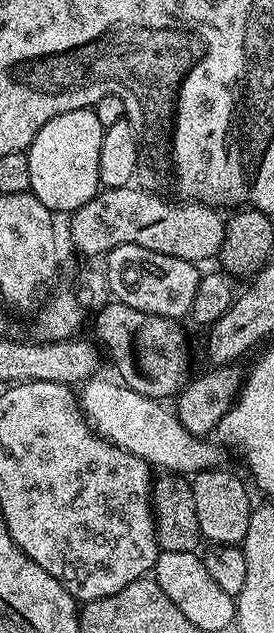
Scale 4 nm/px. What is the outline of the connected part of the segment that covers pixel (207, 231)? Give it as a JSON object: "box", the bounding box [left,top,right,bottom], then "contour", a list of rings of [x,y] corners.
{"box":[69,186,225,262],"contour":[[[140,186],[128,188],[107,188],[98,191],[91,202],[84,204],[77,212],[72,213],[69,224],[69,236],[73,244],[85,256],[104,257],[112,248],[119,246],[143,246],[143,250],[155,250],[159,254],[171,254],[194,262],[213,260],[218,255],[224,240],[225,223],[216,207],[200,202],[170,202],[166,197],[147,192]]]}

